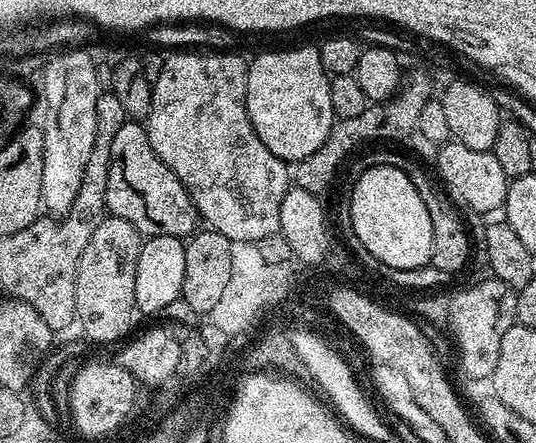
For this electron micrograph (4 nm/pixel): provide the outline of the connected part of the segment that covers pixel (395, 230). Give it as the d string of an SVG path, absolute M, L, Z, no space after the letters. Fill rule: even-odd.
M376 165L359 173L358 181L350 192L348 211L356 241L359 245L362 244L365 255L384 267L403 271L429 265L432 254L432 218L428 218L428 206L424 206L424 198L420 198L416 186L412 186L410 179L400 169L391 165Z

